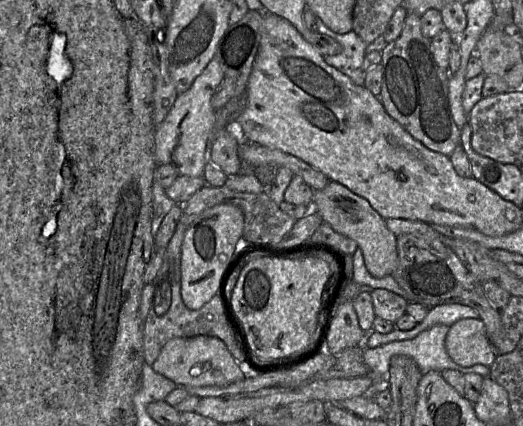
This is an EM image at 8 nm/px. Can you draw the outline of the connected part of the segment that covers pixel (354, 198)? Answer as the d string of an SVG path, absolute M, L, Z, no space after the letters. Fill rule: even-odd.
M330 181L323 189L315 191L311 204L324 223L330 225L332 229L339 234L342 234L357 243L362 251L365 266L373 277L381 278L391 275L394 272L398 263L396 236L387 228L385 219L380 216L365 198L358 196L338 182Z

